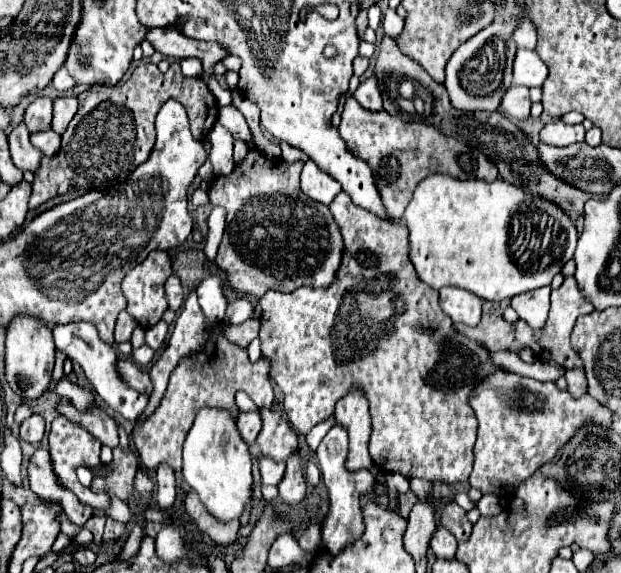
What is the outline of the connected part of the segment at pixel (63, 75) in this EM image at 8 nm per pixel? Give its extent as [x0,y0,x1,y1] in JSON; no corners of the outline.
[51,68,75,92]

